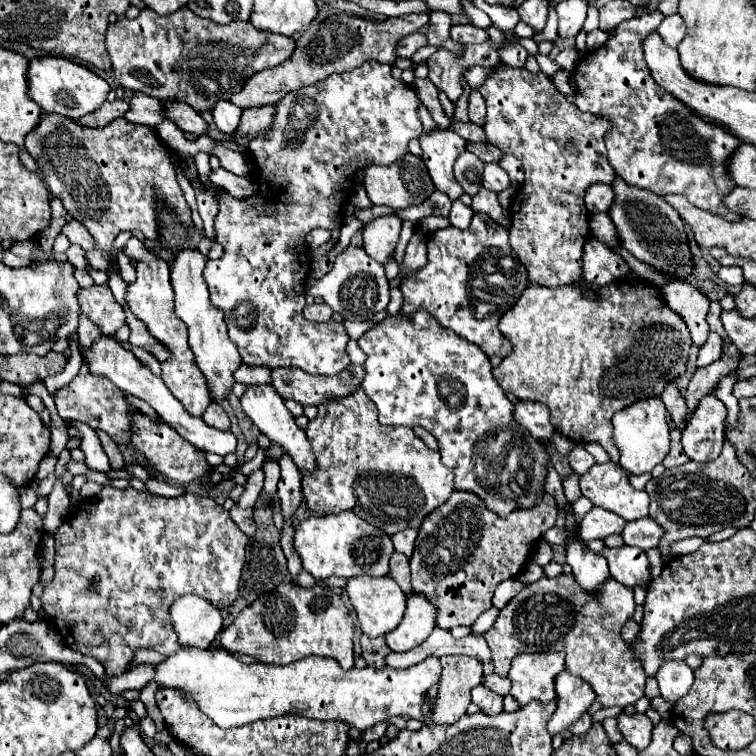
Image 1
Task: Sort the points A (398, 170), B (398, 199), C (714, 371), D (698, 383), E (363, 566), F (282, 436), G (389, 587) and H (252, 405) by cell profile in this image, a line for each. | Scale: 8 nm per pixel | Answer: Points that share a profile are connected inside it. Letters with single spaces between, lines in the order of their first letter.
A B
C D
E
F H
G

